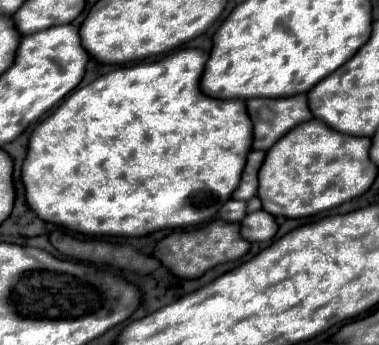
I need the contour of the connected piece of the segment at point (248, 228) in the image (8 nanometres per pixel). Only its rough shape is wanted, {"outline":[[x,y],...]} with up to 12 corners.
{"outline":[[268,211],[250,213],[240,223],[248,241],[268,241],[278,225]]}

